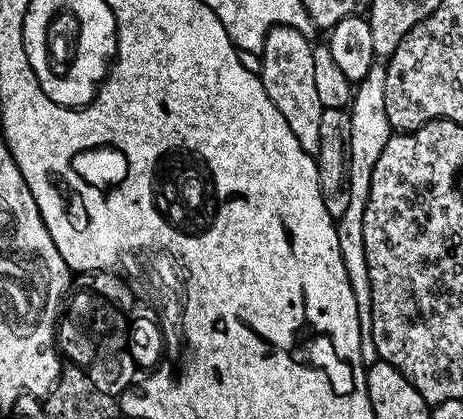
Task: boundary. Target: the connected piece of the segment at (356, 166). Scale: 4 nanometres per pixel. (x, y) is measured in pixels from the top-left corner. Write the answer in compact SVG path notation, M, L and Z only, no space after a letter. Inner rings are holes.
M375 64L362 82L357 83L352 94L352 101L348 107L352 120L352 140L348 144L350 160L350 199L348 212L337 219L338 239L340 240L340 256L344 256L344 268L350 277L350 287L356 296L356 308L360 320L360 356L363 363L373 364L379 361L376 352L376 340L372 340L372 296L370 295L370 281L368 280L368 264L364 252L364 212L366 201L370 195L370 181L372 168L376 168L376 160L380 160L380 152L384 152L384 144L388 144L392 133L388 124L388 112L384 112L384 76L385 65Z

